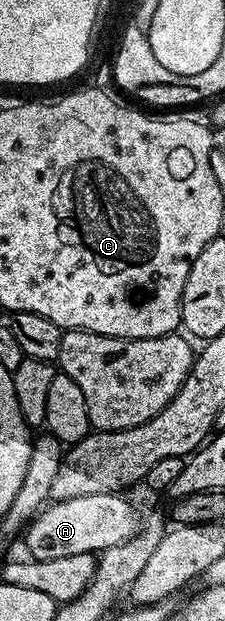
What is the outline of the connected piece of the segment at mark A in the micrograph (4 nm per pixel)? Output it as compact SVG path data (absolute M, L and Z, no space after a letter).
M120 492L86 494L86 498L55 500L41 508L40 513L28 525L22 539L28 547L27 555L33 560L67 558L73 554L91 552L99 554L110 546L122 546L140 531L142 516Z

